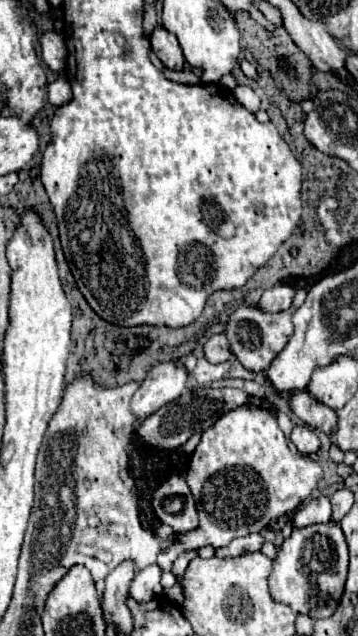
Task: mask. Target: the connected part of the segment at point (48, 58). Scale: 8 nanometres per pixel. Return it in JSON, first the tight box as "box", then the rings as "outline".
{"box":[40,32,66,74],"outline":[[[46,32],[40,40],[42,44],[42,58],[46,62],[46,66],[56,72],[62,74],[66,68],[66,42],[58,32]]]}

